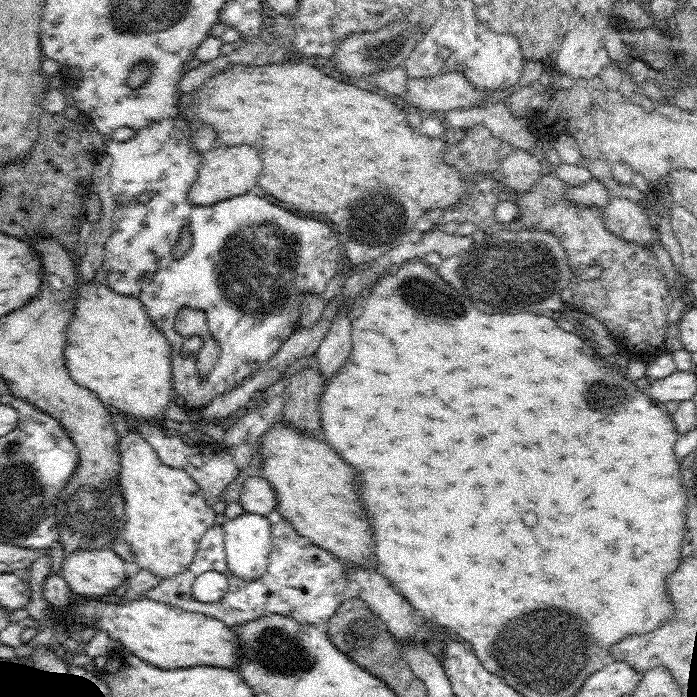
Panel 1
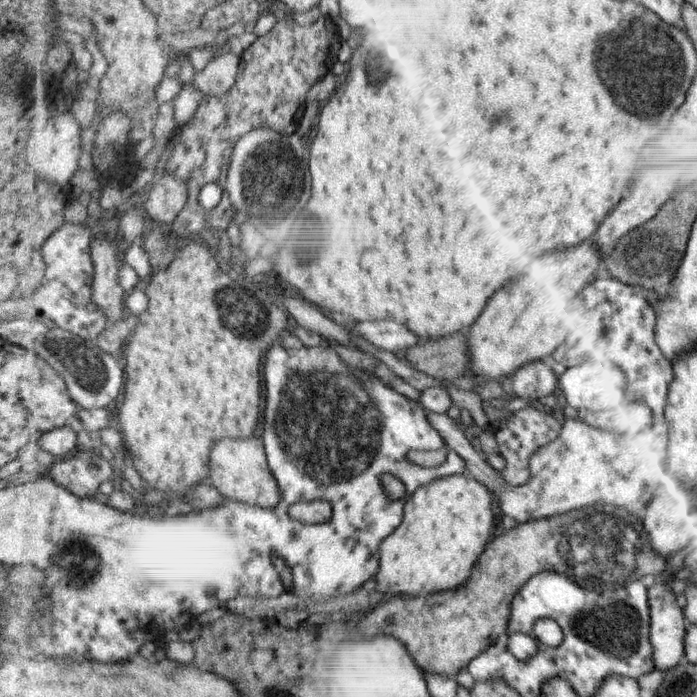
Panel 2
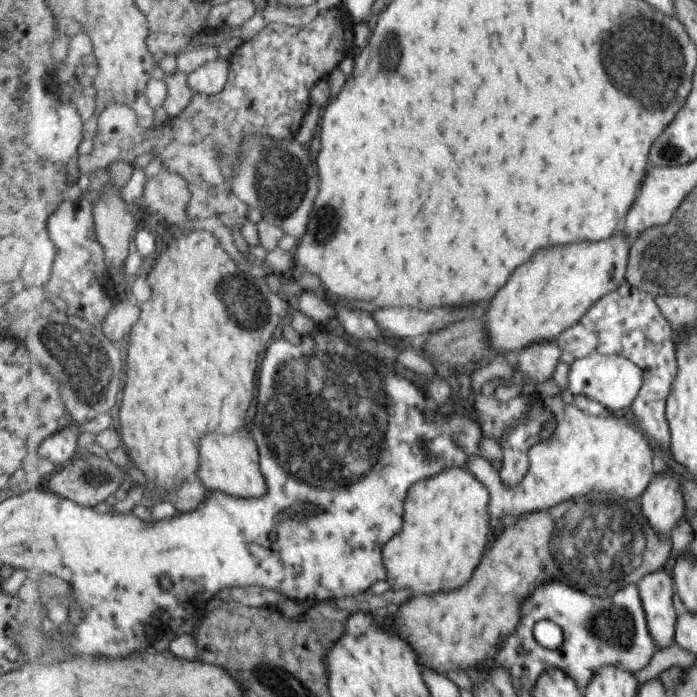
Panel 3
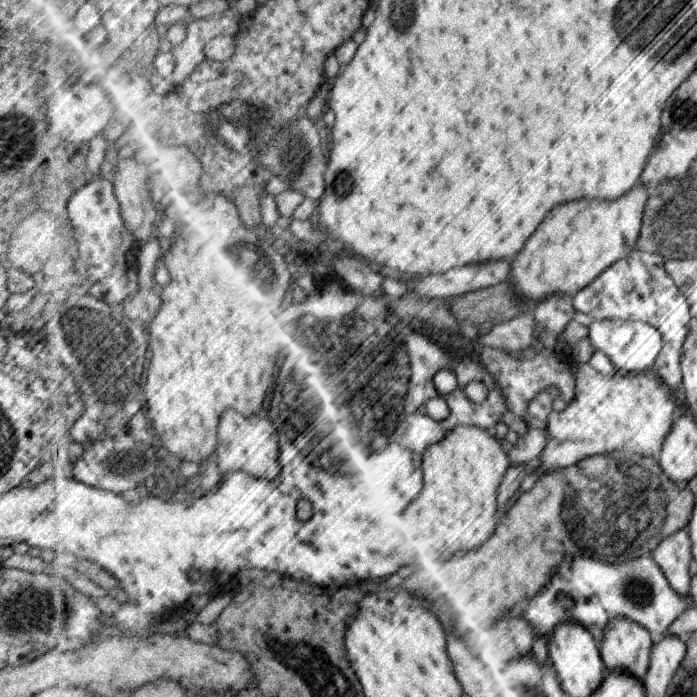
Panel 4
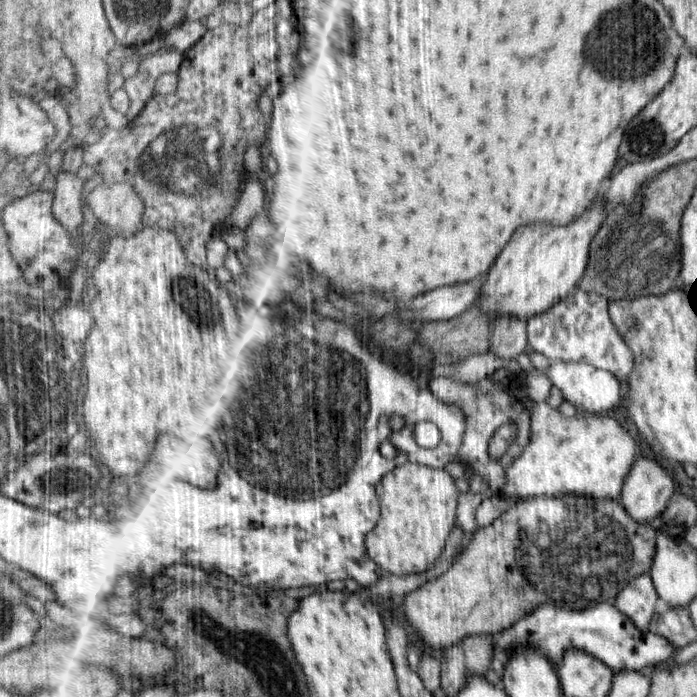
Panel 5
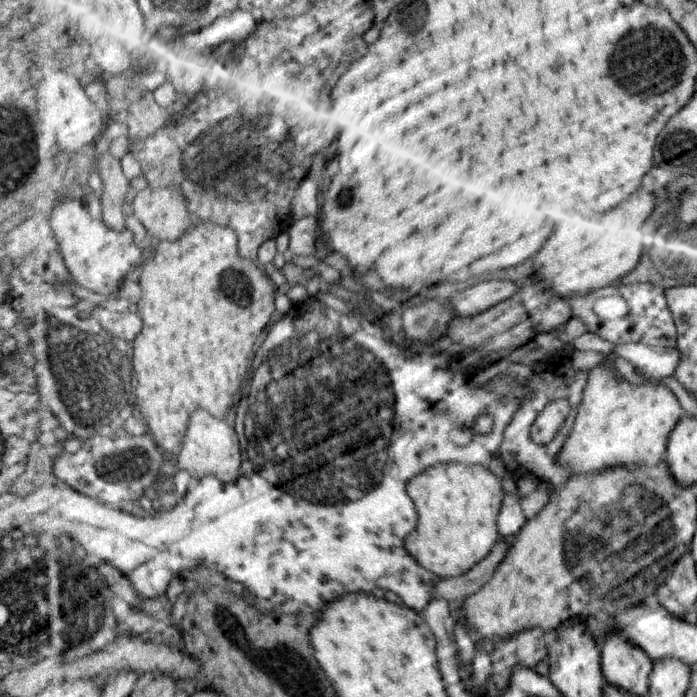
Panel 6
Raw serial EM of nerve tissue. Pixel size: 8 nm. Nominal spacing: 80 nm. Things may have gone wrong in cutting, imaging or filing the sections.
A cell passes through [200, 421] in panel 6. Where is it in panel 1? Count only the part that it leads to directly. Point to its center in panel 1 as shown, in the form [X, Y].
[225, 173]

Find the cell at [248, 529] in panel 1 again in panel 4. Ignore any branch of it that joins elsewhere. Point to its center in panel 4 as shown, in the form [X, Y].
[633, 346]

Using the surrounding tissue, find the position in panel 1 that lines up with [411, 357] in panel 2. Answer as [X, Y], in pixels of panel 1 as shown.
[310, 385]

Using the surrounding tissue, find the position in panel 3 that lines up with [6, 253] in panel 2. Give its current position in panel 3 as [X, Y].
[11, 231]

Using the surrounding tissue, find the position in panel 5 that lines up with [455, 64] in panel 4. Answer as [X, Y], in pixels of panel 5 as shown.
[404, 103]

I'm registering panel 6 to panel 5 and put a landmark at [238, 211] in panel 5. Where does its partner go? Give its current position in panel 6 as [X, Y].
[289, 205]

